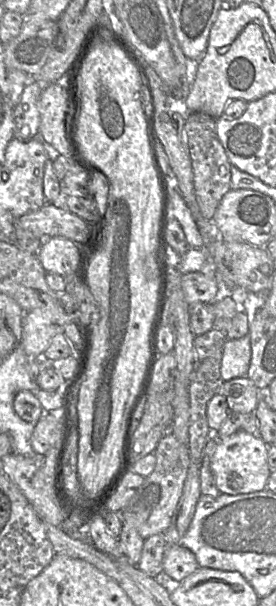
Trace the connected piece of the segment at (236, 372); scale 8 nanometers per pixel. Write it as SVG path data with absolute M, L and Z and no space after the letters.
M250 335L226 340L223 346L221 376L224 381L247 376L251 360Z

